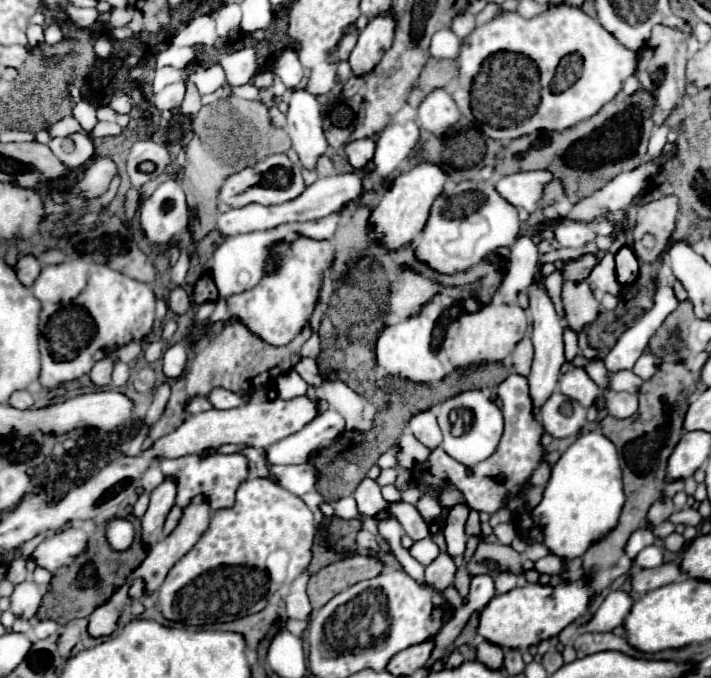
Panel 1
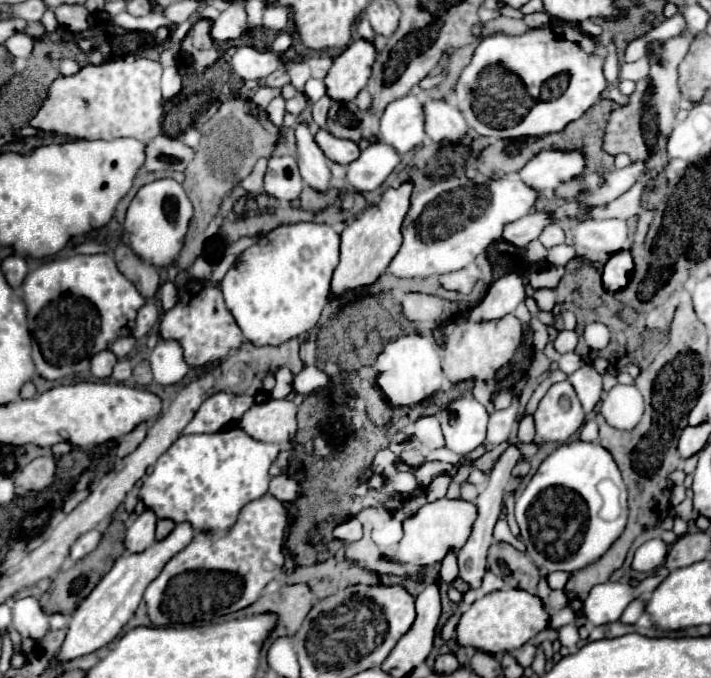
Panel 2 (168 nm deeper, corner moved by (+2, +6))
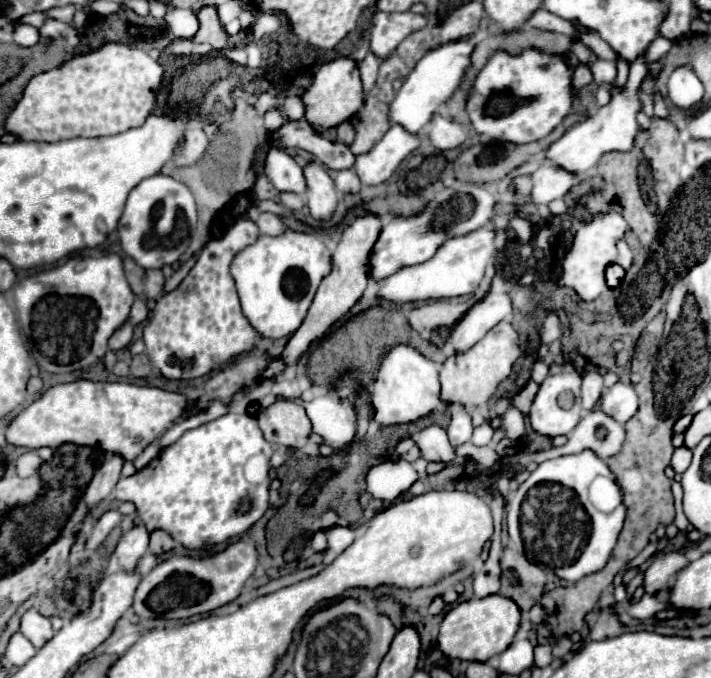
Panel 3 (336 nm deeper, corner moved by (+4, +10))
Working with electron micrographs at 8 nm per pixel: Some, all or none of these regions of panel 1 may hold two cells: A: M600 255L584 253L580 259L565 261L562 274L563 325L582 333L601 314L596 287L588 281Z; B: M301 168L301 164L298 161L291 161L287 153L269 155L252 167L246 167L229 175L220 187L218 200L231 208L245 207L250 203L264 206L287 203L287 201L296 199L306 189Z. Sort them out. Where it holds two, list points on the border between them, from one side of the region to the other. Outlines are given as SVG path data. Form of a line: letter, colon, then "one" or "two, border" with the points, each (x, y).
A: one
B: one

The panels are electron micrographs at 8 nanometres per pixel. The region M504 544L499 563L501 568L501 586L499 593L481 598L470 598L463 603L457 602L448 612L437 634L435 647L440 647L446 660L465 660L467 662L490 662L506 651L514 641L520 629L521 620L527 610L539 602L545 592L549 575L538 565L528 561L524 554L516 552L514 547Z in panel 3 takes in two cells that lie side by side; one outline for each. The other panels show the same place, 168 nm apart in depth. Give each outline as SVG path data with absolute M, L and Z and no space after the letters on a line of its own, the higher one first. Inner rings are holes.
M504 544L499 563L501 568L500 594L514 600L526 614L545 592L549 575L538 565L528 561L524 554Z
M500 592L481 598L472 597L463 603L457 602L444 616L435 647L442 649L448 661L459 659L467 662L490 662L490 657L496 659L510 647L523 619L525 614L520 606L514 600L503 597Z

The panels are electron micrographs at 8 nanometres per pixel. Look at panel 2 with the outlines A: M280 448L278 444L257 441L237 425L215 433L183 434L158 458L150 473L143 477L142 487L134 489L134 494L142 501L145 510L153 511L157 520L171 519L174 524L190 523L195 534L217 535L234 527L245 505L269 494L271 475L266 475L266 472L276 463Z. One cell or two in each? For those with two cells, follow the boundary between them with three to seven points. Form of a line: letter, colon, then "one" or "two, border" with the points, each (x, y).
A: one

